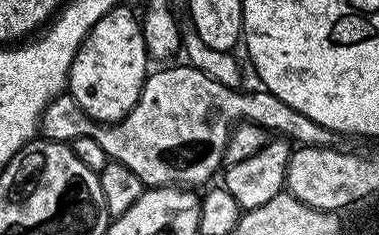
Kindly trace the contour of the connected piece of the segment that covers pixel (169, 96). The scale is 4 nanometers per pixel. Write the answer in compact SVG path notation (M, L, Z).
M189 63L182 65L169 64L167 67L160 67L160 70L149 72L144 78L144 86L140 92L140 101L120 121L101 123L90 119L82 107L72 98L71 93L65 91L59 93L46 111L40 116L39 132L45 141L59 141L71 143L74 139L89 137L106 151L109 159L122 163L142 179L145 187L159 187L170 185L173 187L197 187L196 185L207 186L212 176L221 172L224 165L224 152L228 146L228 136L231 135L235 125L242 121L252 121L258 127L268 130L272 135L283 135L289 142L297 146L309 145L310 147L333 148L337 144L338 134L314 123L302 111L294 111L282 99L278 99L273 93L263 91L261 93L249 93L239 88L224 86L216 82L210 75L203 74L196 70Z

